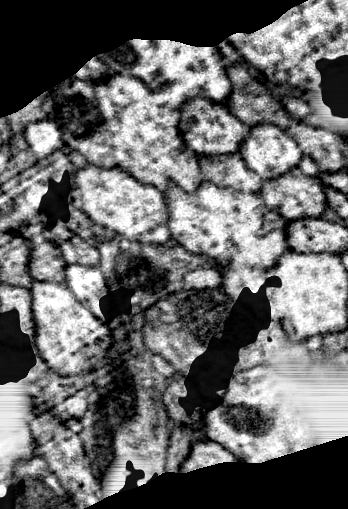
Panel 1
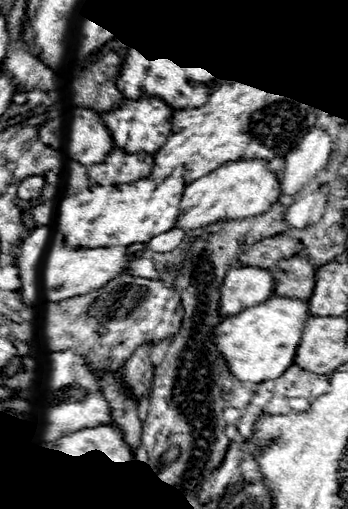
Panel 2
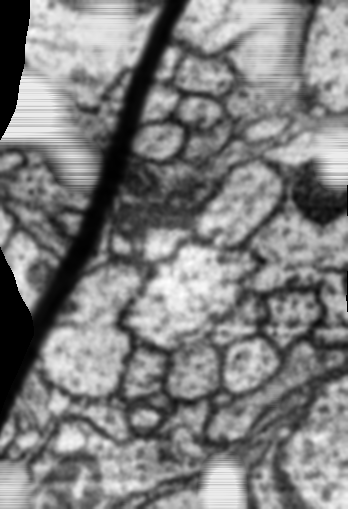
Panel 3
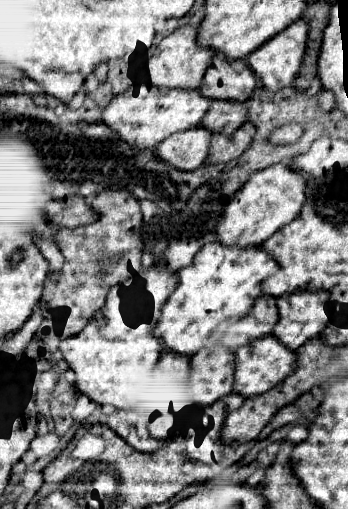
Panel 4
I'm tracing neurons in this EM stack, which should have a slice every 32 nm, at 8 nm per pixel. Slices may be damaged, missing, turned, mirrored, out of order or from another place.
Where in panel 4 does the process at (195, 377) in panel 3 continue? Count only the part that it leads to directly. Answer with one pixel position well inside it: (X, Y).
(212, 370)

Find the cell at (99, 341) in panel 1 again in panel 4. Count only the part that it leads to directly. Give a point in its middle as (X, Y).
(142, 116)

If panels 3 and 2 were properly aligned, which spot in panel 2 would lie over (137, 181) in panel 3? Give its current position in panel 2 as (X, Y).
(203, 276)

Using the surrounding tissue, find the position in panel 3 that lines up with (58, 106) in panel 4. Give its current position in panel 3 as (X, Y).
(81, 116)

